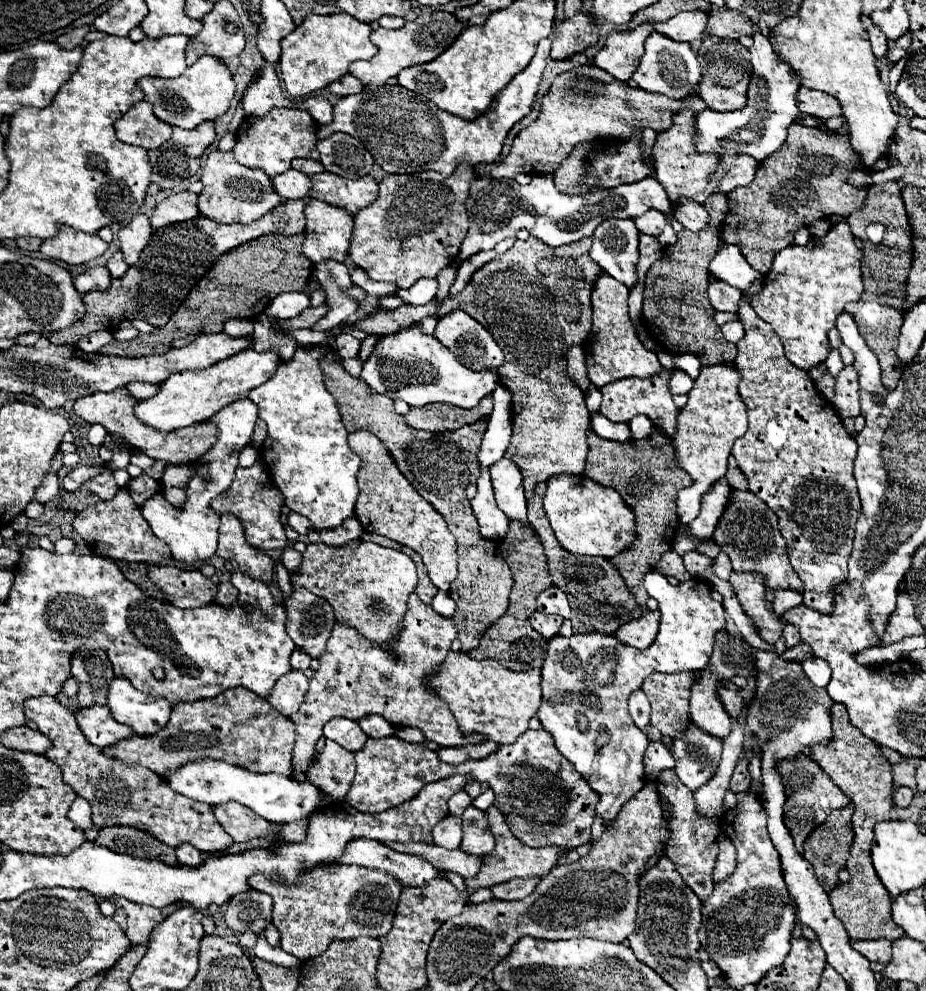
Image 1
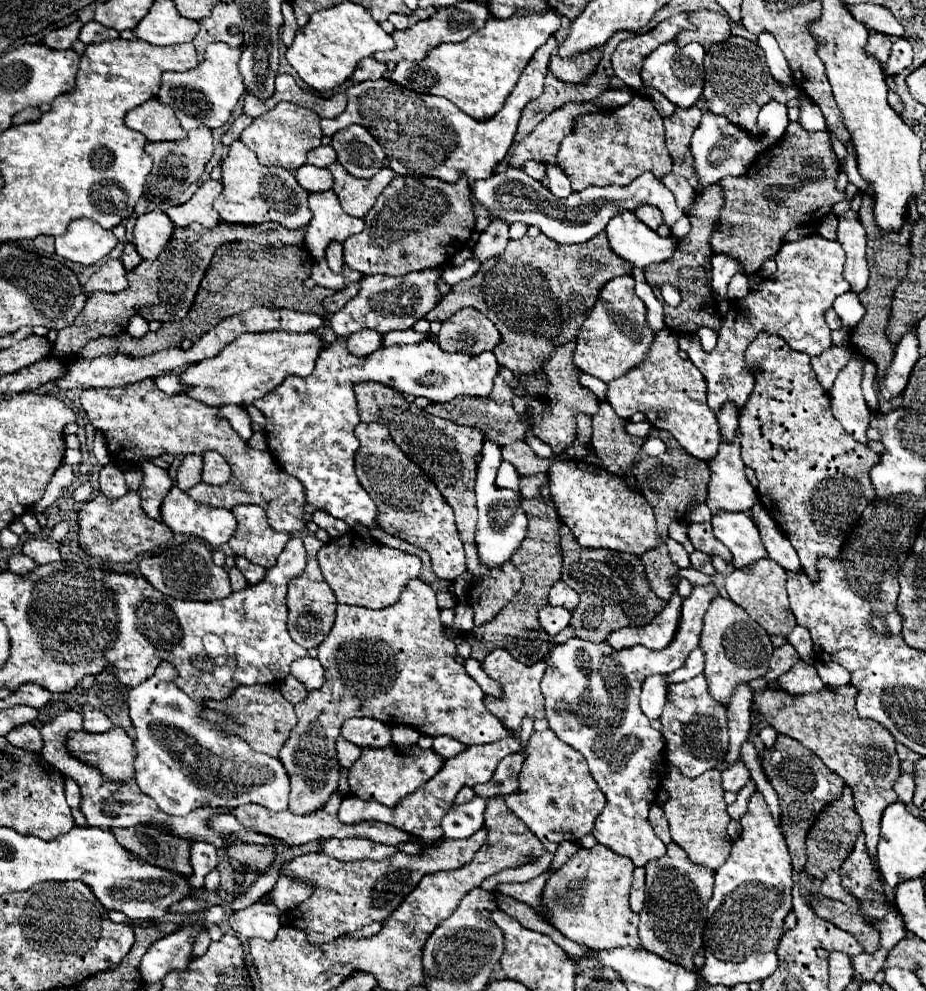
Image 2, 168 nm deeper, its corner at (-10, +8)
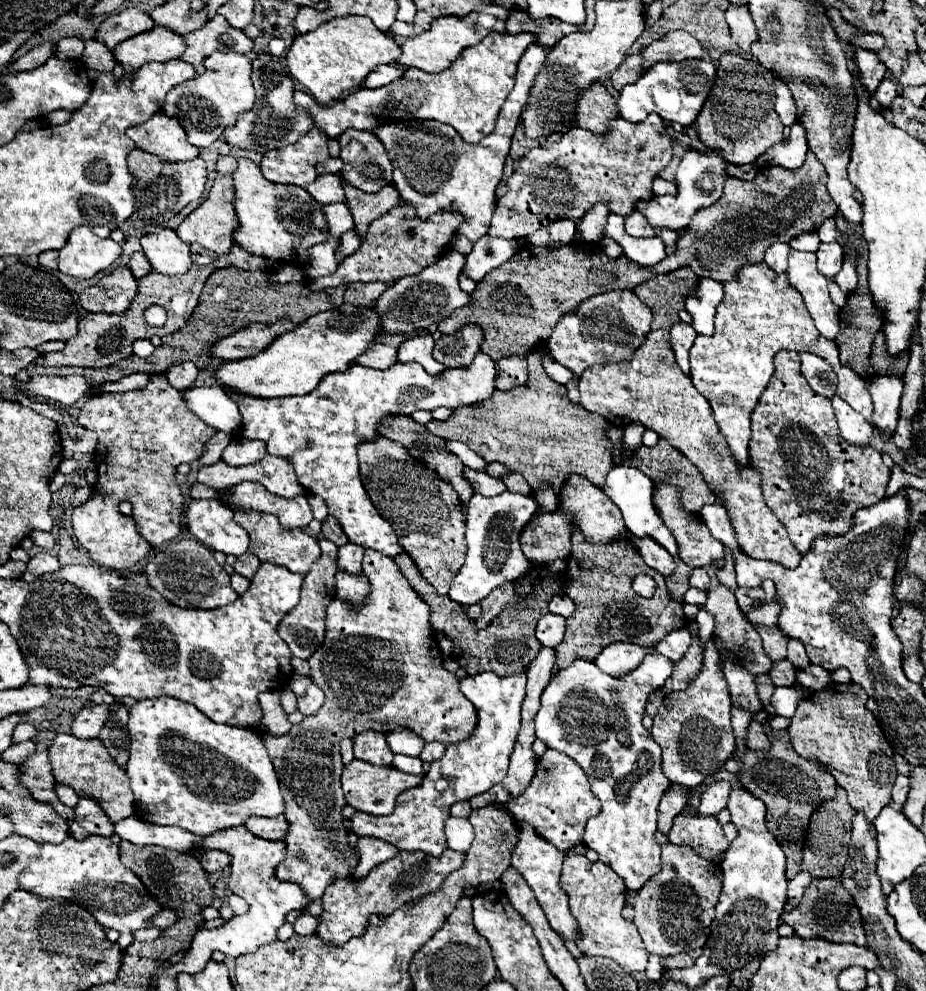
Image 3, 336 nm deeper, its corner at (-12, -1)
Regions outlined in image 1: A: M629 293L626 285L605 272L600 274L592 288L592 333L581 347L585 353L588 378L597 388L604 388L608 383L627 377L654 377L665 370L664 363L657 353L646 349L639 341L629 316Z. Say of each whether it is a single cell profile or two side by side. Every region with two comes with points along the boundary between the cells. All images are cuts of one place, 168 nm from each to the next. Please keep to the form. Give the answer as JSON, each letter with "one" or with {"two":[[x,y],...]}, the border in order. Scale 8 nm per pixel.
{"A":"one"}

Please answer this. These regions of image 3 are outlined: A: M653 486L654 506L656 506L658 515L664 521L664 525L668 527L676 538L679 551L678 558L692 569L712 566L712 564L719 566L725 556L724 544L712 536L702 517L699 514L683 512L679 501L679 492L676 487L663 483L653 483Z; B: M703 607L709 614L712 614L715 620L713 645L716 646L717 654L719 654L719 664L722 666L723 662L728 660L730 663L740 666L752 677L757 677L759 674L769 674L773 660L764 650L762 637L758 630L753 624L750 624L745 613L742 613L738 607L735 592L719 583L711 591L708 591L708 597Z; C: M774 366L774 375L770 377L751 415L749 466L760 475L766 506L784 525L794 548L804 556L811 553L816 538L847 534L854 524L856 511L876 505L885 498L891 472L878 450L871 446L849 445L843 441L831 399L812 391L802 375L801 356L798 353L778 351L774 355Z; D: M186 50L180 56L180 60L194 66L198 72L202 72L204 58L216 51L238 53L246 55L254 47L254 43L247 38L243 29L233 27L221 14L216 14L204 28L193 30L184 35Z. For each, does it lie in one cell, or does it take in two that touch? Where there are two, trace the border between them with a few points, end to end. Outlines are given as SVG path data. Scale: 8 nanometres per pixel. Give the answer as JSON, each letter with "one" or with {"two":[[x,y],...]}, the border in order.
{"A":"one","B":"one","C":"one","D":"one"}

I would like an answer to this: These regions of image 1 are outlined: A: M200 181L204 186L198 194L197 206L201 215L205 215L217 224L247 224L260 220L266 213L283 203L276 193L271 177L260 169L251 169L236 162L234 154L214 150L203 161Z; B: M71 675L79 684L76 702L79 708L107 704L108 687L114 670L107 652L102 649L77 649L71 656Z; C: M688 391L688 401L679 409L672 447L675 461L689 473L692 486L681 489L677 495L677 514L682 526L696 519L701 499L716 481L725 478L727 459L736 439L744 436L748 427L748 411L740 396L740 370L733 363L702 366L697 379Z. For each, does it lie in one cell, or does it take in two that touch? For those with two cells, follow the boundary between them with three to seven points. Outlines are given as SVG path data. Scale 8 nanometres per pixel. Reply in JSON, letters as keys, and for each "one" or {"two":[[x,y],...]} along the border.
{"A":"one","B":"one","C":"one"}

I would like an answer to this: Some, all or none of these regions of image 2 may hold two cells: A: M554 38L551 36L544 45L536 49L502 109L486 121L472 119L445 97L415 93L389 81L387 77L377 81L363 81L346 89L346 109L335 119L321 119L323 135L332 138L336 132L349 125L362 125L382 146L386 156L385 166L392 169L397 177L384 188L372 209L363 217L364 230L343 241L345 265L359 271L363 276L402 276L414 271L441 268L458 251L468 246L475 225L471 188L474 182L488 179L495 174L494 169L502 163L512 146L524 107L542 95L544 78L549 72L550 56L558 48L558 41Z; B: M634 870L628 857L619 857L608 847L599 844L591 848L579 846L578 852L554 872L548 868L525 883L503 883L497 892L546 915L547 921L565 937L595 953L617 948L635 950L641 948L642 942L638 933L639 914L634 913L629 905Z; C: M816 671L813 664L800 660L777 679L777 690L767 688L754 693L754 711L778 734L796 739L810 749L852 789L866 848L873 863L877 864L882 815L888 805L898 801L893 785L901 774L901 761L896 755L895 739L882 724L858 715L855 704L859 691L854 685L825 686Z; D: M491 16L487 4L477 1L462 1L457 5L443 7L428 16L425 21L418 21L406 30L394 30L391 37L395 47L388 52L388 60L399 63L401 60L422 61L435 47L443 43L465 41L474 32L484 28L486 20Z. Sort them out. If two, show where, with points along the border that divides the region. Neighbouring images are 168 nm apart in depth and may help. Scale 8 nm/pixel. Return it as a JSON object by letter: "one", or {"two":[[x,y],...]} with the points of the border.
{"A":{"two":[[397,175],[434,176],[445,182],[453,182],[462,175],[470,188]]},"B":{"two":[[552,871],[543,887],[541,895],[541,902],[546,910],[546,914]]},"C":{"two":[[825,686],[817,691],[800,695],[794,695],[782,688],[778,688]]},"D":"one"}

